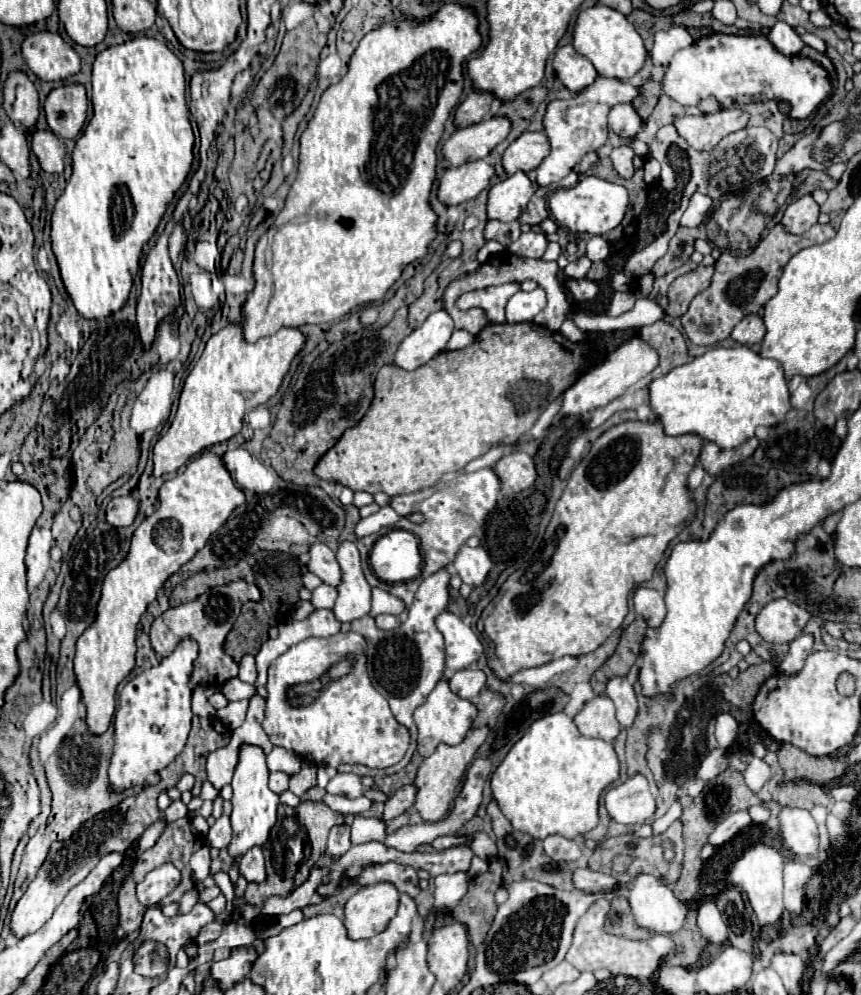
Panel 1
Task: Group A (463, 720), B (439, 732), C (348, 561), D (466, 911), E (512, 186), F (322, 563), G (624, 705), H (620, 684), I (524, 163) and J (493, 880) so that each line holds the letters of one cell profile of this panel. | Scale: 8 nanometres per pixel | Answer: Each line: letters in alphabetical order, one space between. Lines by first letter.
A B
C
D J
E
F
G H
I

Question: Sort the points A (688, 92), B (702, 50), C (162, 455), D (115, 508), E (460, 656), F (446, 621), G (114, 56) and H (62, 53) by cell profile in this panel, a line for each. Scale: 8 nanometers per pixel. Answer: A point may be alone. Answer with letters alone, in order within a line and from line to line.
A B
C
D
E F
G
H

